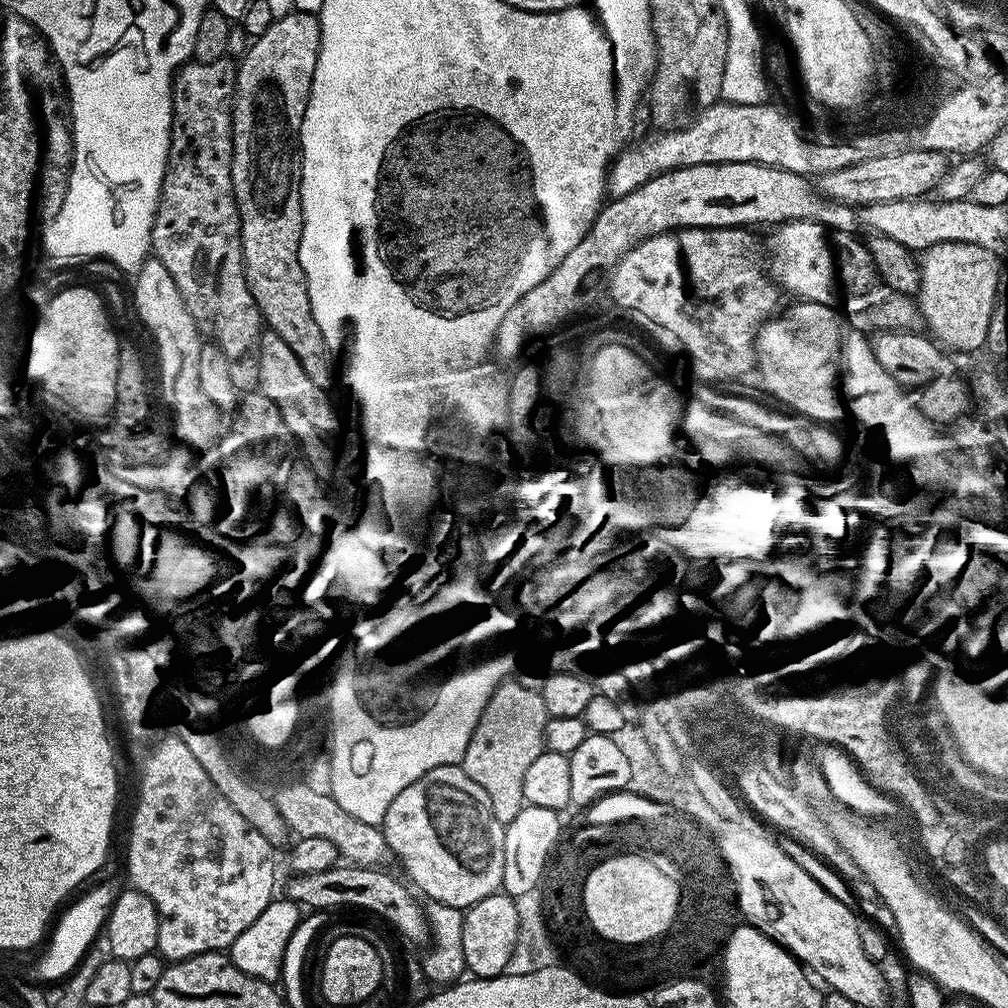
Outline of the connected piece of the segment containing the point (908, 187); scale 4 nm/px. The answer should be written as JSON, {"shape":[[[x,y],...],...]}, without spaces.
{"shape":[[[905,148],[898,154],[882,154],[882,158],[866,158],[866,162],[854,162],[852,166],[842,166],[842,170],[830,170],[830,174],[815,177],[814,188],[833,204],[863,206],[914,200],[929,193],[949,165],[950,160],[945,153]]]}

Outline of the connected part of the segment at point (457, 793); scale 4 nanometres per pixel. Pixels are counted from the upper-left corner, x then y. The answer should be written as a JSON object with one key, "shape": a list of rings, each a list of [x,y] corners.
{"shape":[[[443,764],[410,782],[410,786],[406,786],[406,790],[402,790],[402,794],[390,802],[390,810],[386,810],[382,825],[393,855],[398,860],[400,858],[408,871],[407,879],[417,889],[420,887],[429,896],[429,901],[461,910],[472,908],[503,889],[506,870],[505,827],[494,814],[494,806],[490,806],[486,790],[482,790],[482,786],[478,786],[478,782],[474,782],[474,778],[470,778],[460,764]]]}

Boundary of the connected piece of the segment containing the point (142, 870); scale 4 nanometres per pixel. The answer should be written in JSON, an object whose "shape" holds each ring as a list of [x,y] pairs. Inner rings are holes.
{"shape":[[[165,735],[149,752],[152,753],[144,764],[144,777],[140,780],[140,801],[136,804],[136,813],[132,816],[132,833],[128,836],[128,876],[132,879],[129,880],[131,887],[146,894],[146,898],[150,898],[150,902],[154,902],[158,910],[156,952],[163,956],[165,961],[185,960],[207,952],[224,952],[231,949],[234,938],[238,938],[238,934],[242,934],[242,930],[246,930],[246,926],[250,926],[250,922],[254,922],[254,918],[258,918],[258,914],[262,914],[262,910],[266,910],[266,906],[274,899],[275,892],[272,891],[276,888],[277,849],[269,840],[262,838],[262,834],[258,834],[258,830],[254,830],[254,826],[250,826],[250,822],[246,822],[234,806],[218,792],[217,786],[214,786],[201,763],[194,758],[179,735]]]}

